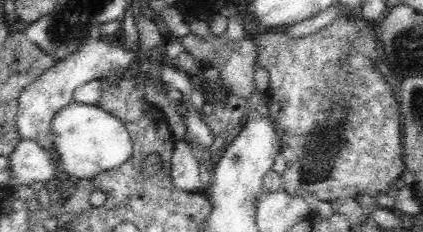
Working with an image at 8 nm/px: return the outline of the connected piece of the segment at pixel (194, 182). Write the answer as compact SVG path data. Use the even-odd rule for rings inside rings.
M188 140L175 142L171 159L170 177L173 186L185 192L203 189L199 178L199 163L193 150L194 143Z

